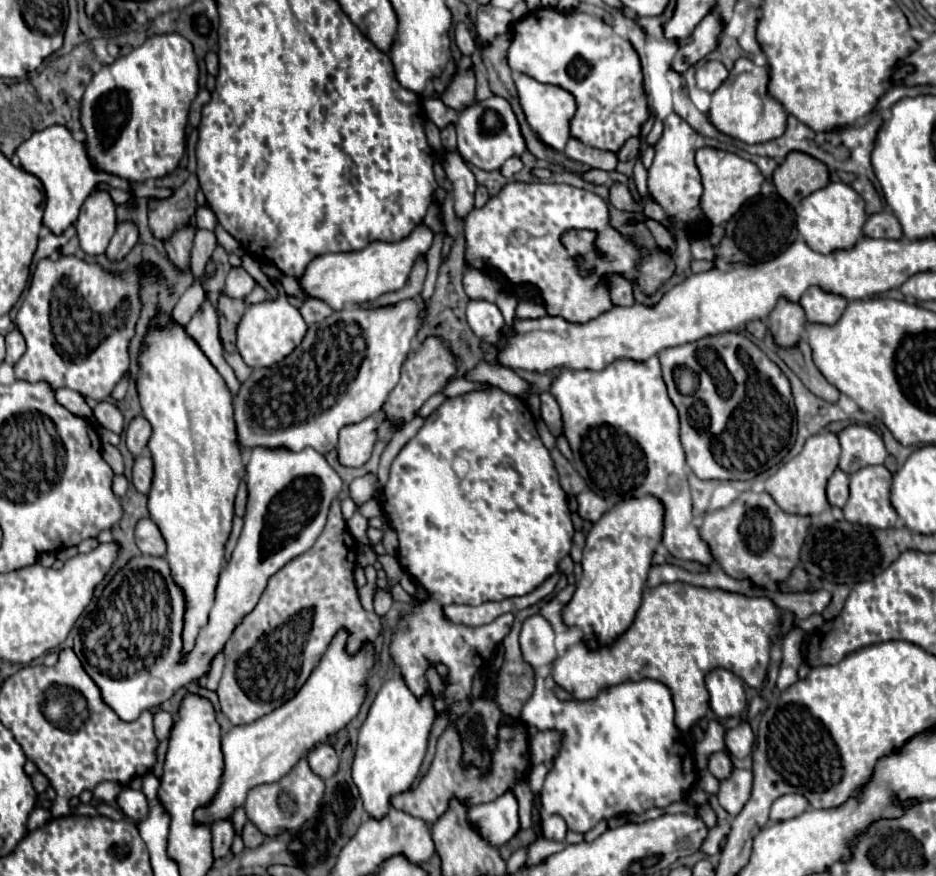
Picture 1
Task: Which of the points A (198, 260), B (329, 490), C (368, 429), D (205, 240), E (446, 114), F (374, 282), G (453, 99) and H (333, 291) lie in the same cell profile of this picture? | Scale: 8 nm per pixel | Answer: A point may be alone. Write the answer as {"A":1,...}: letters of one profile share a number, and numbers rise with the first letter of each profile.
{"A":1,"B":2,"C":3,"D":1,"E":4,"F":5,"G":6,"H":5}

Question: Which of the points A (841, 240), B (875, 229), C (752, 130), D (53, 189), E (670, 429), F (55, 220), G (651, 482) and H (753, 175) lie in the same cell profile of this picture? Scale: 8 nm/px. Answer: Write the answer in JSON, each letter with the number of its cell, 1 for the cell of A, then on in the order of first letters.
{"A":1,"B":2,"C":3,"D":4,"E":5,"F":4,"G":5,"H":6}

